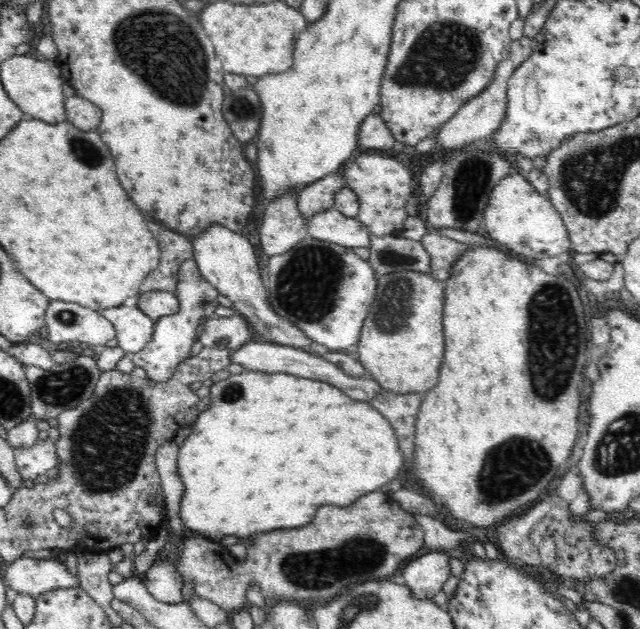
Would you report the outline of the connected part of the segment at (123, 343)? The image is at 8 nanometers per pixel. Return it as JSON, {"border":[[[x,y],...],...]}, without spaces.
{"border":[[[135,302],[107,307],[101,310],[101,315],[114,326],[118,346],[124,352],[141,351],[153,337],[155,321],[143,314]]]}

